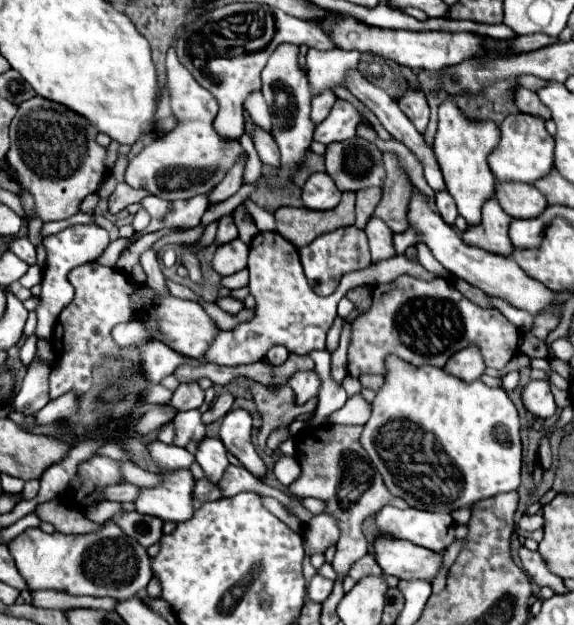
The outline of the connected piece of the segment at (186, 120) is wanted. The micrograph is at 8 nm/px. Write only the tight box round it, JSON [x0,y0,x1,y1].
[124,47,244,201]

